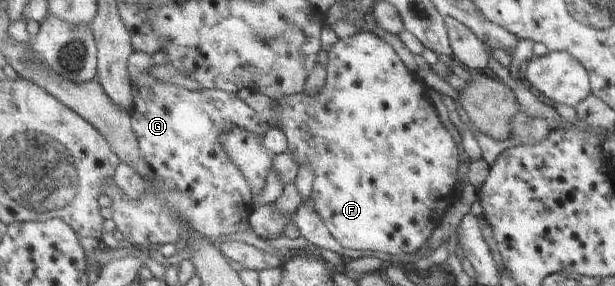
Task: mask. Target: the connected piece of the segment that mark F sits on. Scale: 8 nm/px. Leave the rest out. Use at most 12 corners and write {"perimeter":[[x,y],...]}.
{"perimeter":[[385,39],[276,99],[340,246],[419,252],[458,137]]}

